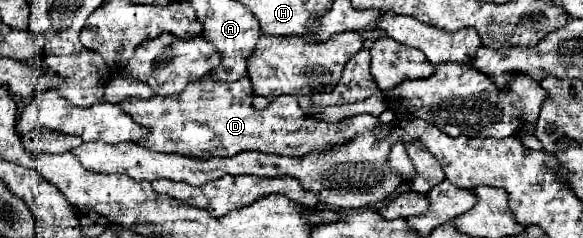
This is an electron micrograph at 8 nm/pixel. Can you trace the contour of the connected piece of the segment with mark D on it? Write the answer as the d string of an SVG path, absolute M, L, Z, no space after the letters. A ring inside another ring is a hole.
M207 76L187 86L179 96L155 96L151 100L127 98L119 106L131 114L137 124L151 130L147 140L139 140L145 148L195 158L235 156L249 150L281 156L307 156L313 150L325 152L341 148L351 136L367 130L375 132L375 128L379 128L379 118L371 114L359 114L341 124L317 122L303 114L296 96L291 95L284 95L284 108L281 108L281 98L275 98L263 112L255 112L251 108L251 90L243 90L243 80L237 80L235 84L211 84Z

